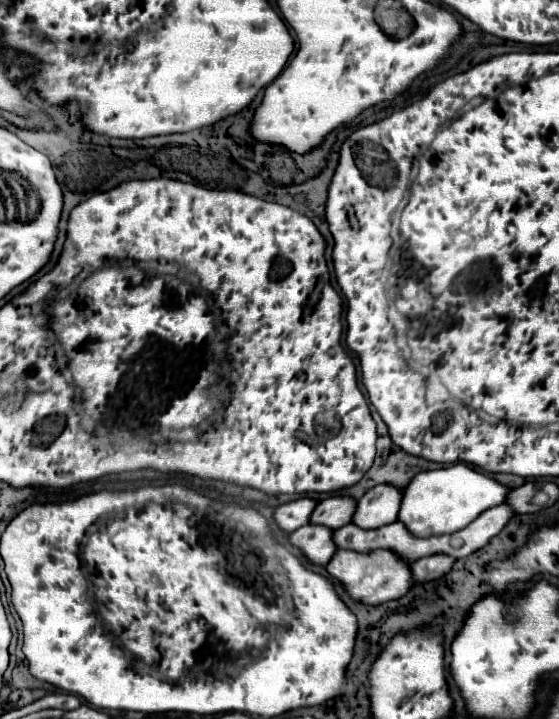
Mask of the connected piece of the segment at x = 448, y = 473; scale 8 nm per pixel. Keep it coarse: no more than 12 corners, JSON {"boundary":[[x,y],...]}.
{"boundary":[[466,464],[420,472],[398,520],[414,536],[466,528],[510,488]]}

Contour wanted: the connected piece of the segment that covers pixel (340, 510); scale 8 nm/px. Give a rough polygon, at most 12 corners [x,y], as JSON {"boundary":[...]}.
{"boundary":[[330,496],[310,522],[338,530],[352,520],[356,500]]}

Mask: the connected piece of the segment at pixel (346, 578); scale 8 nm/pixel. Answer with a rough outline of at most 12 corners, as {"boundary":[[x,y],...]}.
{"boundary":[[386,548],[338,550],[328,572],[376,606],[414,586],[410,564]]}

